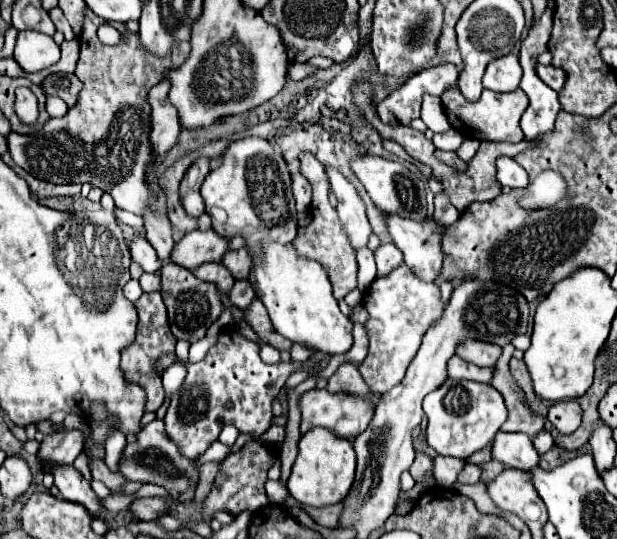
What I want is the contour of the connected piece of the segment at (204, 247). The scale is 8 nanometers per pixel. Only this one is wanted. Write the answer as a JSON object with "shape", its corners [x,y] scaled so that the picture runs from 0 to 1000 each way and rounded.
{"shape":[[[345,423],[339,427],[313,427],[300,434],[280,464],[277,482],[293,490],[297,497],[313,501],[329,486],[358,486],[371,468],[371,445],[355,438]]]}

